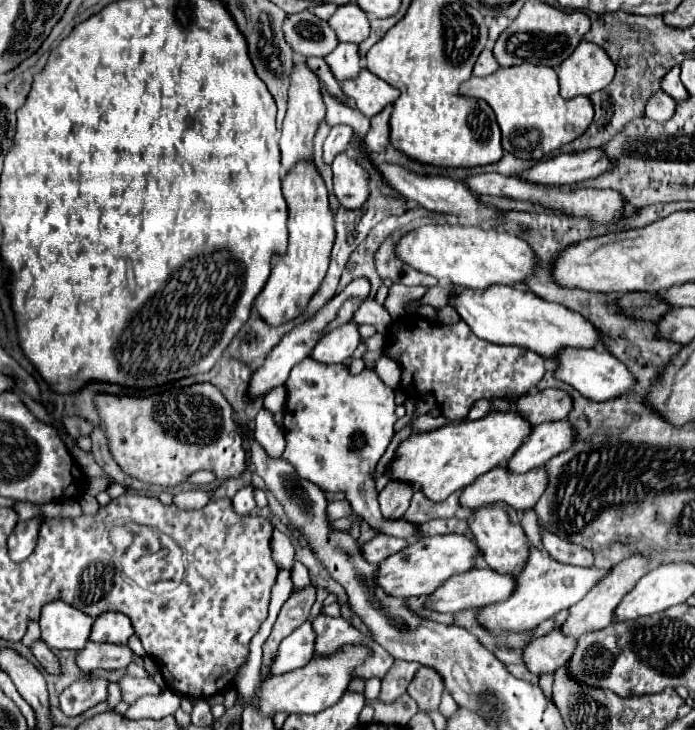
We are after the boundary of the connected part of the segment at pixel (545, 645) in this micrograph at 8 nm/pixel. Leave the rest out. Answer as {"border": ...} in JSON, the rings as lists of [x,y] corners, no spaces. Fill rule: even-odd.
{"border":[[[551,631],[545,637],[531,641],[523,651],[523,663],[533,675],[555,673],[557,667],[563,667],[573,655],[577,639],[565,637],[561,631]]]}

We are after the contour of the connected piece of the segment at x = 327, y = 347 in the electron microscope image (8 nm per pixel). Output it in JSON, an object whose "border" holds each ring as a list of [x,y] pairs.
{"border":[[[351,321],[323,335],[323,339],[315,345],[311,357],[317,363],[325,363],[325,365],[345,363],[357,349],[357,345],[359,345],[359,331],[357,325]]]}

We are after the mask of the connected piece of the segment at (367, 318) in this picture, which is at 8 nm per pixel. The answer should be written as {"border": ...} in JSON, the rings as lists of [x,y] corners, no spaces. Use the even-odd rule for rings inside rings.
{"border":[[[367,299],[353,317],[355,323],[369,323],[373,325],[381,335],[387,333],[387,329],[391,327],[391,315],[387,313],[387,309],[383,305],[379,305],[375,299]]]}

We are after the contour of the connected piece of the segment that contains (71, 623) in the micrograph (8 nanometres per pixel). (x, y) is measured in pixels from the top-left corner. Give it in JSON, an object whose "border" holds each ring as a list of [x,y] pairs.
{"border":[[[53,601],[43,607],[39,625],[41,625],[41,639],[51,649],[79,651],[89,641],[93,617],[77,611],[75,607],[63,601]]]}

